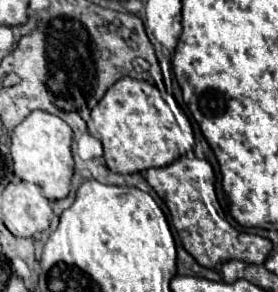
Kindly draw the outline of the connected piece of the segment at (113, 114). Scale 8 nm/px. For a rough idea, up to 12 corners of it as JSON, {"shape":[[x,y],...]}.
{"shape":[[119,79],[90,111],[113,173],[195,145],[181,91]]}

